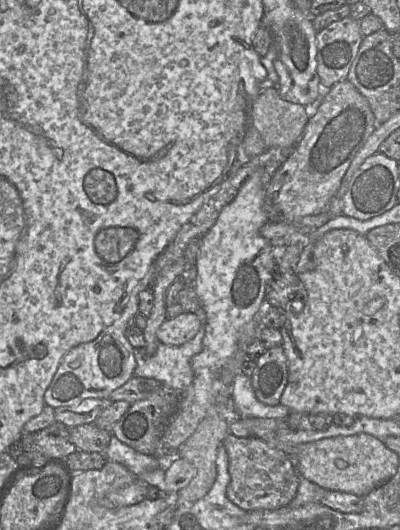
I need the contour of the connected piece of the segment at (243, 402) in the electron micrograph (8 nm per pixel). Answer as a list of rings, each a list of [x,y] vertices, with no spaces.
[[[238,373],[233,382],[233,401],[240,417],[263,417],[274,419],[286,419],[290,410],[279,403],[266,405],[260,402],[252,386],[252,377]]]

